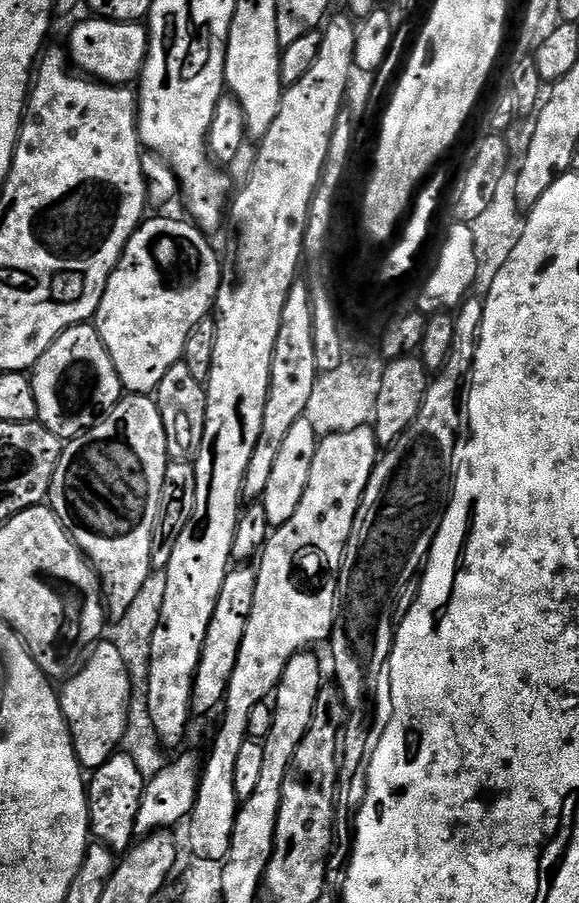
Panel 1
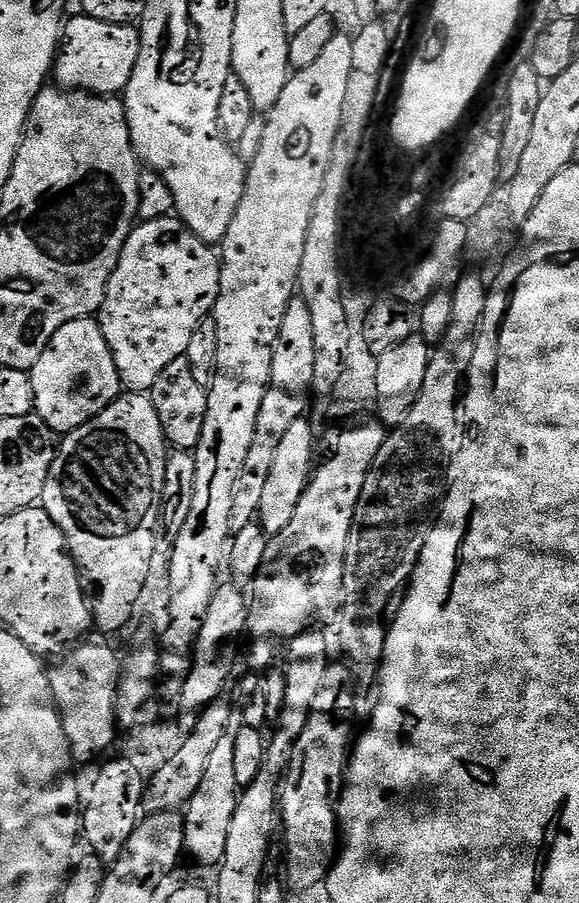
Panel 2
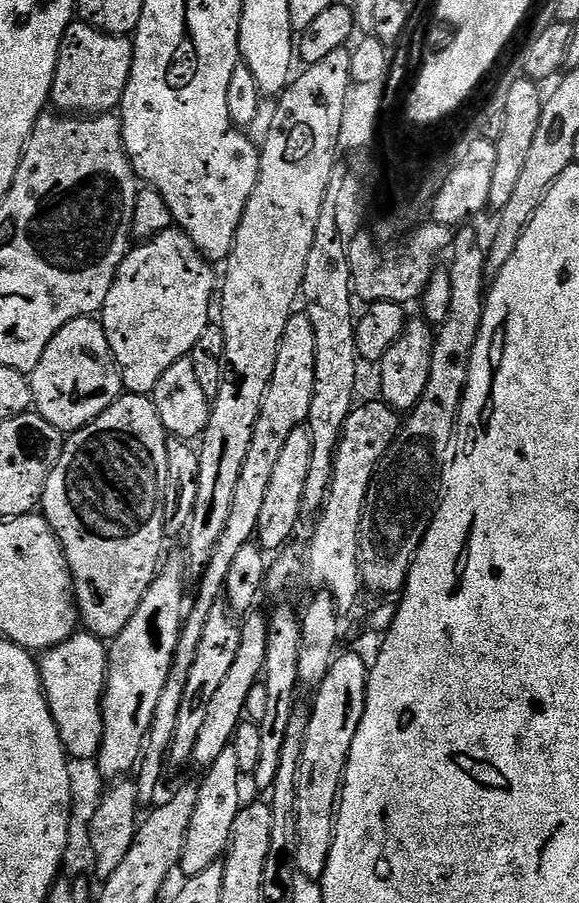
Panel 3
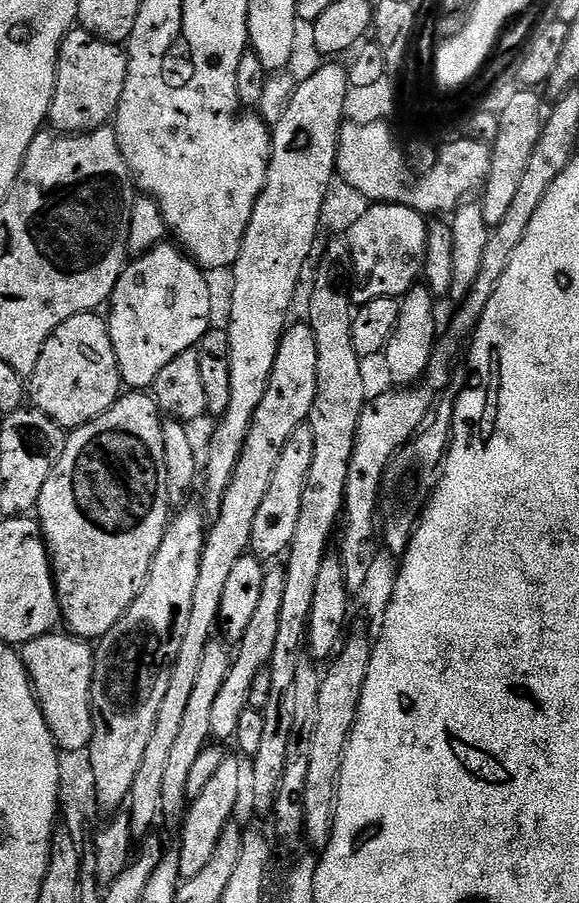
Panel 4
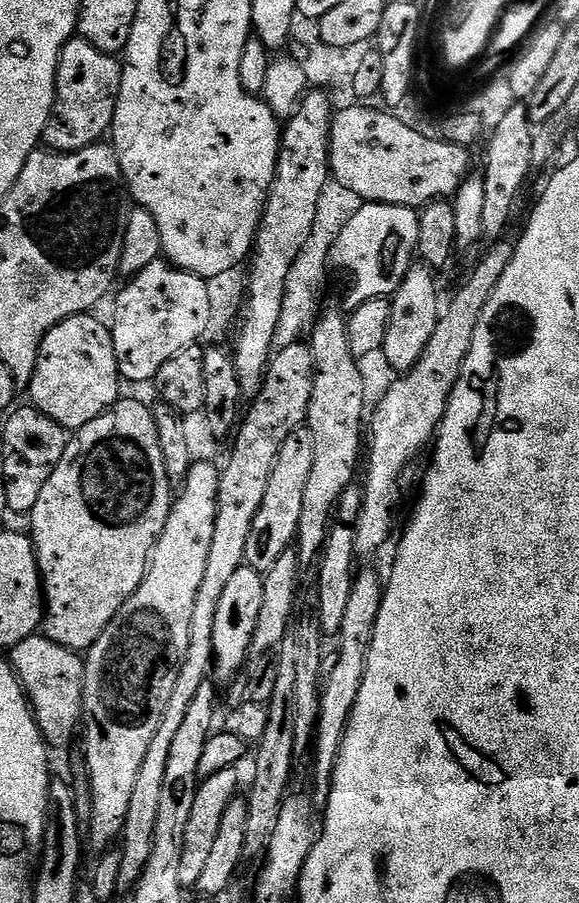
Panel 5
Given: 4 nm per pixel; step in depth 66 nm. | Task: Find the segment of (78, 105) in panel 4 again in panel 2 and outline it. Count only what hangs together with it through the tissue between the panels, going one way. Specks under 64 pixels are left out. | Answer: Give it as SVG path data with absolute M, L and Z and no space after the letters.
M83 14L69 15L64 21L60 47L54 61L54 80L65 90L91 92L94 96L119 97L134 74L134 66L140 53L140 30L131 24L111 24Z

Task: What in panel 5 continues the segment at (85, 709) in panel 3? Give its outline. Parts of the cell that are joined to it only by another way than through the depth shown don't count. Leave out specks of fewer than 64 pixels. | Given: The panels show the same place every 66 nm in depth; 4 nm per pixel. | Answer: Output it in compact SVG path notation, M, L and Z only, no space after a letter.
M43 634L22 638L10 650L12 669L20 679L24 694L32 706L38 730L49 749L71 749L72 739L77 739L84 710L84 660L72 648L58 646Z

